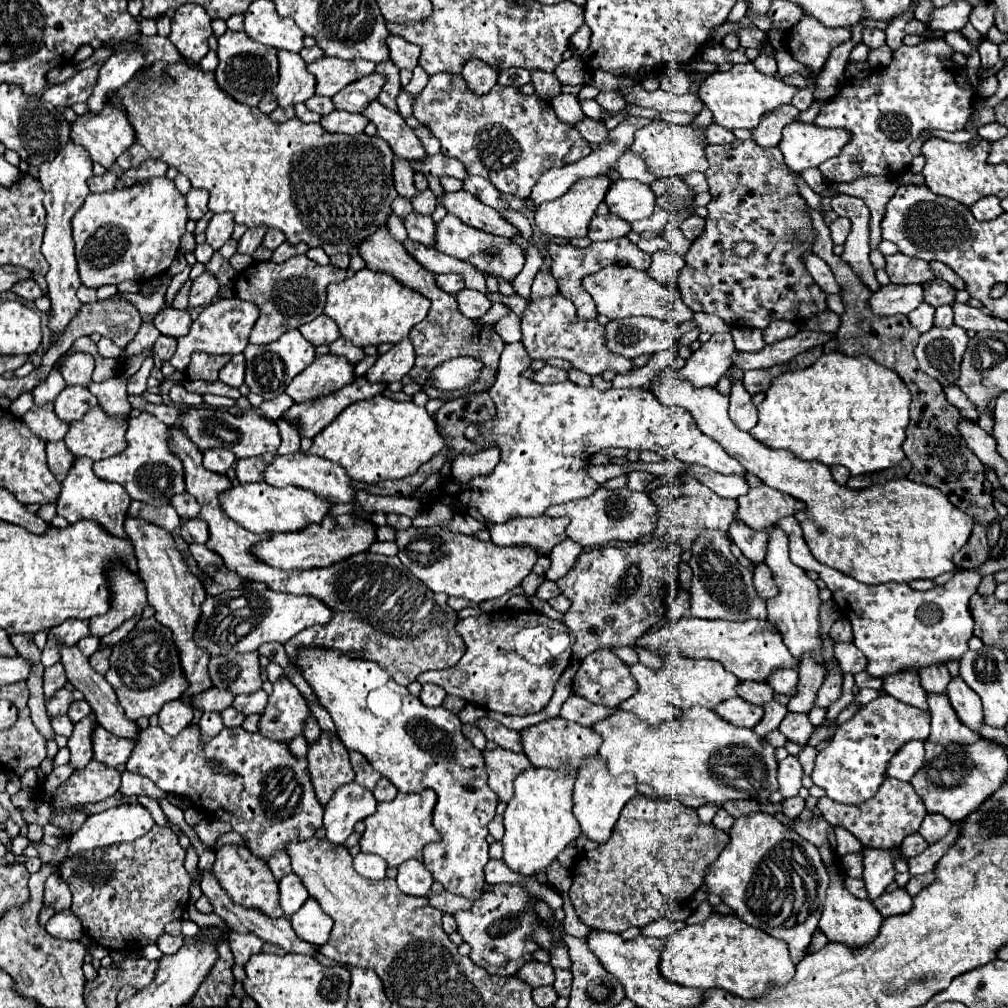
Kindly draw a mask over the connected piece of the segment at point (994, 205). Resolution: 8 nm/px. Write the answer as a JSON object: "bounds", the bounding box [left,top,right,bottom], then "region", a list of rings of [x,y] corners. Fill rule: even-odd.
{"bounds":[970,197,1004,221],"region":[[[982,197],[976,205],[970,207],[970,211],[978,221],[990,221],[996,219],[1000,213],[1004,213],[998,197]]]}

